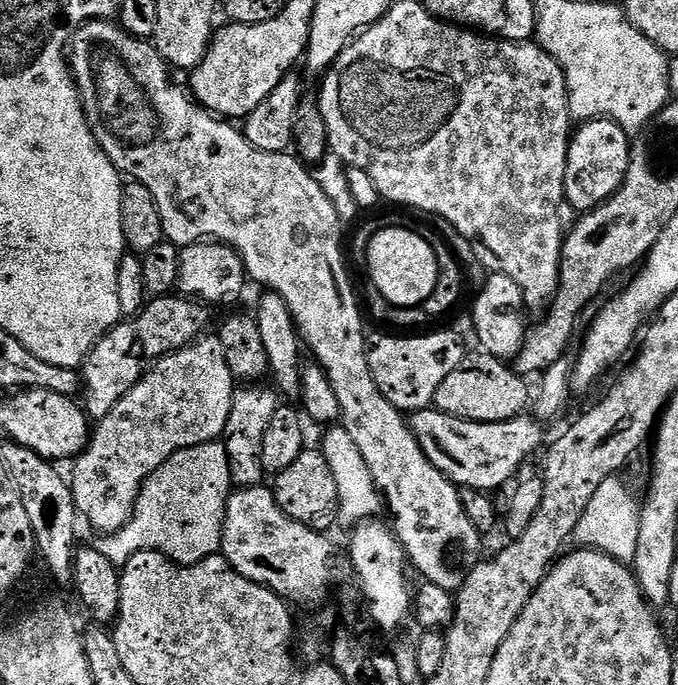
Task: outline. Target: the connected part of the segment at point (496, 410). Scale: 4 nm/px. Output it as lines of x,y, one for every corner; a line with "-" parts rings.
465,355
463,362
446,374
446,382
436,391
434,407
439,412
470,422
506,422
521,415
530,404
527,398
529,381
503,359
479,355

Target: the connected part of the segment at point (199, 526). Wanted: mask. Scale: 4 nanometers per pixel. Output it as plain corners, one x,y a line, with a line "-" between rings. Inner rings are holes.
223,443
178,450
169,463
144,483
131,520
117,532
105,535
101,539
104,541
99,541
99,550
118,566
124,565
135,552
145,550
163,552
180,566
217,555
224,533
224,506
233,488
228,451

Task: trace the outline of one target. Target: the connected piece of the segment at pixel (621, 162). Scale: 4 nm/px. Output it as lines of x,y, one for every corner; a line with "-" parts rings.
601,118
581,123
575,129
568,145
564,199
567,207
577,208
577,213
587,214
609,200
624,186
628,163
632,160
633,145
630,134
620,124

